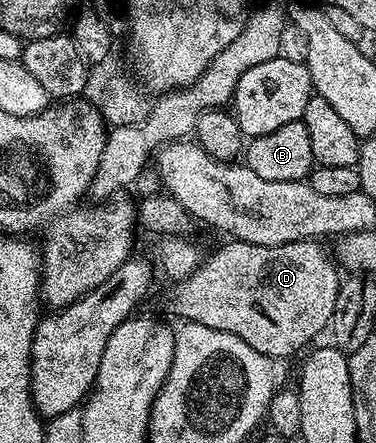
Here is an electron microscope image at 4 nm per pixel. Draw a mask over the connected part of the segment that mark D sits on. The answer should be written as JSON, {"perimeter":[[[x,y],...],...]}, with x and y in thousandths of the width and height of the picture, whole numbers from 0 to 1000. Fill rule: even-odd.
{"perimeter":[[[620,540],[596,549],[606,551],[590,553],[556,587],[551,580],[524,596],[505,621],[455,643],[447,695],[481,713],[481,725],[559,736],[559,745],[601,745],[601,754],[644,763],[654,781],[676,781],[686,799],[715,808],[777,804],[795,786],[816,788],[832,774],[827,767],[880,734],[910,623],[875,562],[870,569],[851,553],[859,549],[838,540],[761,546],[750,555],[686,555]]]}

